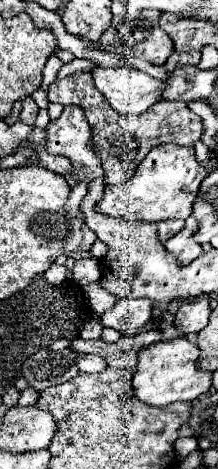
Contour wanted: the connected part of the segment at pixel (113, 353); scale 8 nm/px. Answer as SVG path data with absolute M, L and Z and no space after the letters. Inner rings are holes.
M150 330L150 332L142 332L138 336L122 336L116 344L106 344L104 340L82 340L82 338L74 338L70 342L70 348L82 354L98 354L102 356L108 366L136 366L136 358L138 352L142 348L148 348L150 344L156 344L158 340L162 340L160 332Z

